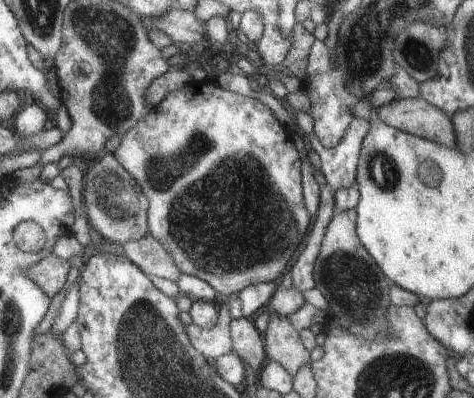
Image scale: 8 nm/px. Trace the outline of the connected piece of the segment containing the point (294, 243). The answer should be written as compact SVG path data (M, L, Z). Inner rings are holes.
M192 80L186 87L168 93L156 107L153 107L134 127L123 133L120 145L113 151L118 163L132 174L144 195L148 197L147 226L149 234L168 251L176 267L182 274L193 275L211 284L220 295L239 294L251 285L262 281L278 281L284 269L288 267L292 255L300 247L310 229L310 212L304 203L303 177L300 177L300 153L294 147L284 125L274 117L274 114L263 101L252 97L244 97L222 89L214 82Z

